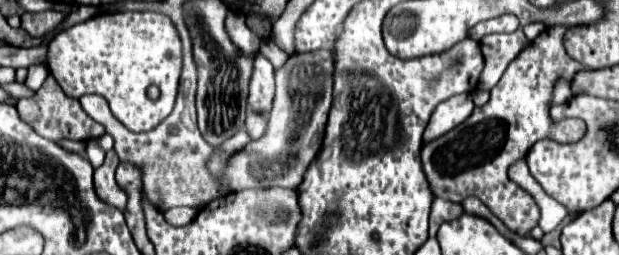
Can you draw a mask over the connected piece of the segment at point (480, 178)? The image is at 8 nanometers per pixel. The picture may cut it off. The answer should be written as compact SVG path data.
M566 26L546 28L508 66L498 86L494 86L494 90L490 92L490 100L482 108L474 108L474 112L460 126L456 126L456 130L444 134L444 138L436 138L436 142L424 144L422 168L436 198L460 204L464 202L464 198L476 196L516 234L530 234L530 230L538 226L538 204L526 190L522 190L508 178L508 166L522 158L530 150L530 146L542 138L572 144L586 134L584 122L552 122L548 114L554 82L560 76L572 82L574 74L584 68L580 62L572 60L566 54L562 42L564 32Z

